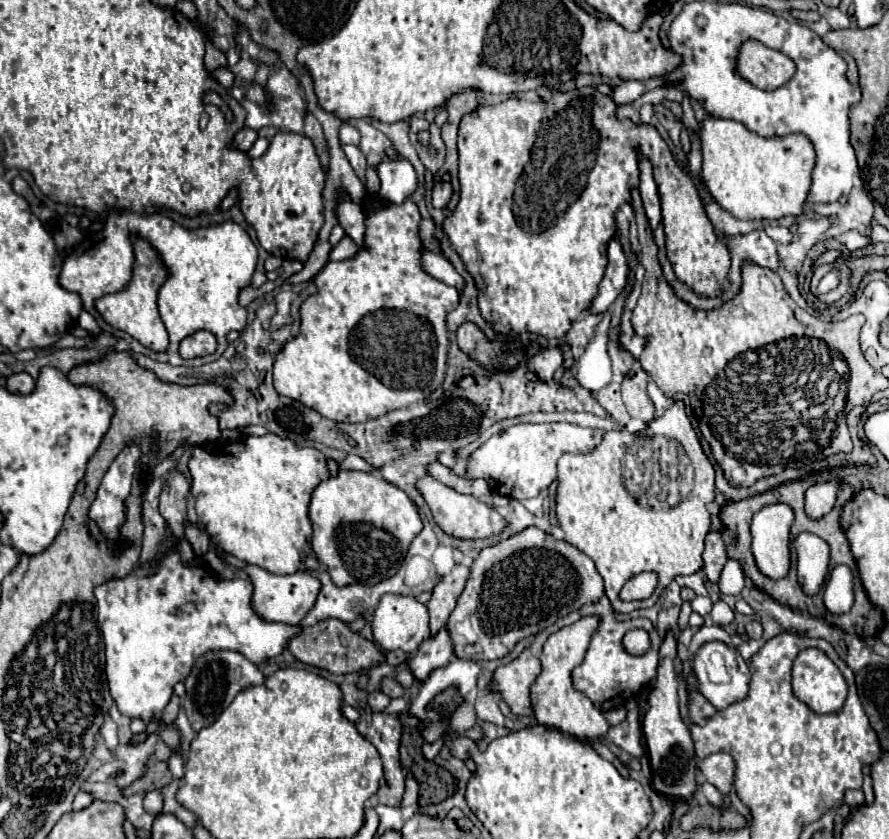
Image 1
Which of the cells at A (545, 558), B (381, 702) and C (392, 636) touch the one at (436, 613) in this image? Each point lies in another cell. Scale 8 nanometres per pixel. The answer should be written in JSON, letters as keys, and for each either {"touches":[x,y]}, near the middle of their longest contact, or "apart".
{"A":{"touches":[459,596]},"B":"apart","C":{"touches":[428,620]}}

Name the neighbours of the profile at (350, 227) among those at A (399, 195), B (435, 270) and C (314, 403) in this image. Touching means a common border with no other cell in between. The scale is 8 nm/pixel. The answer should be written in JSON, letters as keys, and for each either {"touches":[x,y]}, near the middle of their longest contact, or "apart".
{"A":"apart","B":"apart","C":{"touches":[364,226]}}

